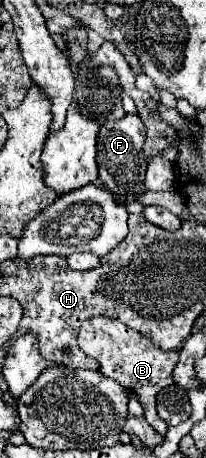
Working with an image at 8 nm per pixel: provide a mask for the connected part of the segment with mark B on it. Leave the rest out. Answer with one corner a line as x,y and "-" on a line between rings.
97,316
97,318
89,318
87,322
81,324
79,336
77,336
79,348
87,354
93,356
101,368
99,372
105,374
107,378
117,380
121,386
125,386
127,390
135,392
145,408
145,418
149,422
149,426
165,438
167,434
167,424
157,416
155,410
155,394
173,384
173,368
179,362
179,352
161,352
157,346
149,344
149,340
141,338
139,332
133,332
131,328
125,328
125,324
117,322
117,320
109,320
107,316

